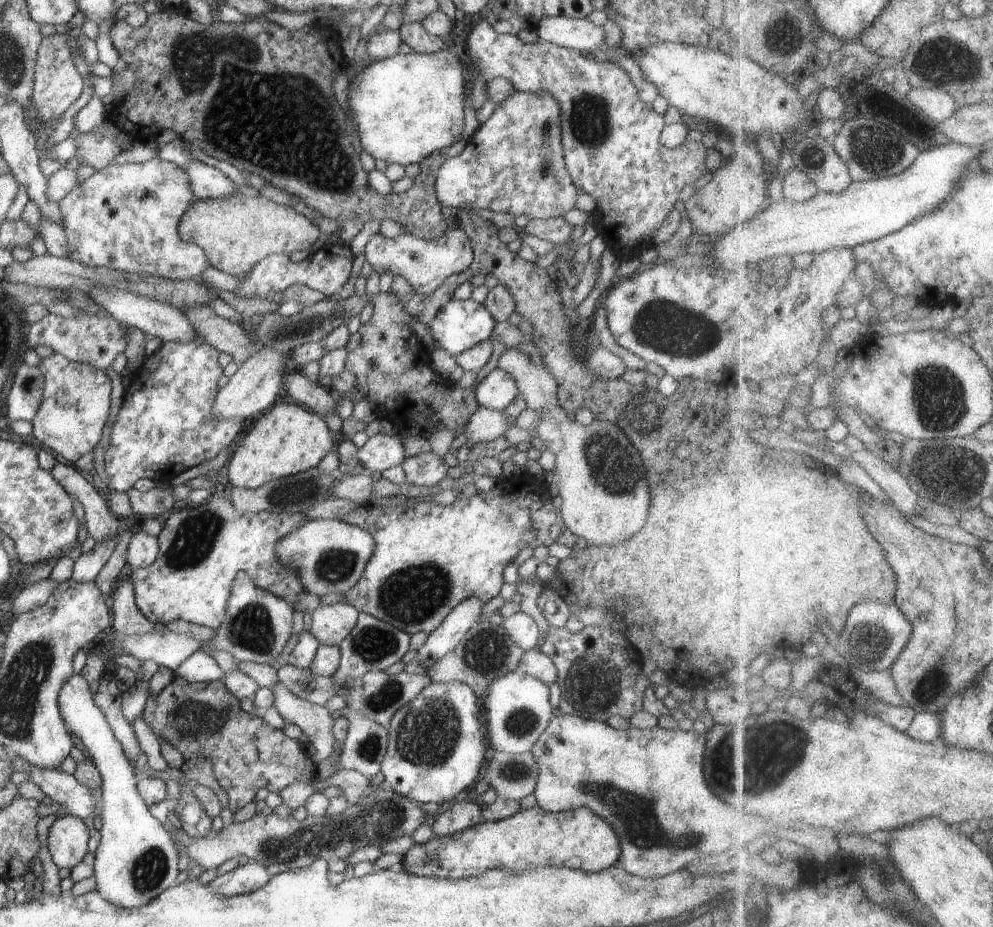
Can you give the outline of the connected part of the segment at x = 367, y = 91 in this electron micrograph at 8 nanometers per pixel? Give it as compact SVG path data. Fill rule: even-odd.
M450 45L436 54L400 52L370 62L363 72L351 76L348 112L352 104L360 142L375 160L408 166L462 138L464 74Z

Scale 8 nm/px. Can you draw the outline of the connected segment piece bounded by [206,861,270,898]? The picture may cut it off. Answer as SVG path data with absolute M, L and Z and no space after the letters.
M246 861L244 866L237 866L234 870L223 875L217 875L206 886L210 886L220 896L247 895L262 888L269 881L269 872L260 862Z

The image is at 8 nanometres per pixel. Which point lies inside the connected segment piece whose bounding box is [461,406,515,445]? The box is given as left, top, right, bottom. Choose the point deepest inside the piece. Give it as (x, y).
(485, 425)

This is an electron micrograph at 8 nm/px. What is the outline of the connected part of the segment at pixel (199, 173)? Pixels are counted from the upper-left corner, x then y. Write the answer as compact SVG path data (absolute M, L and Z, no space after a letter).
M198 159L190 160L183 168L188 172L192 194L198 200L220 200L226 196L234 196L234 193L238 194L236 184L220 169Z

